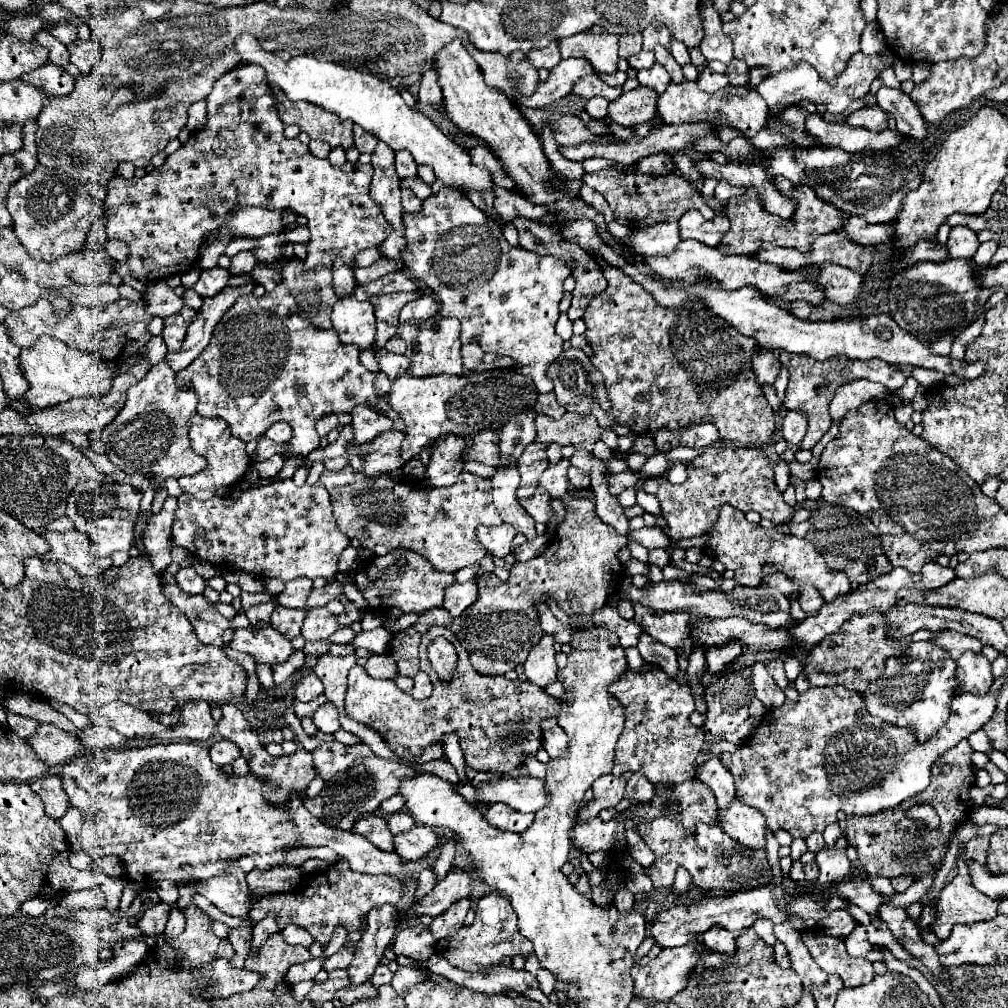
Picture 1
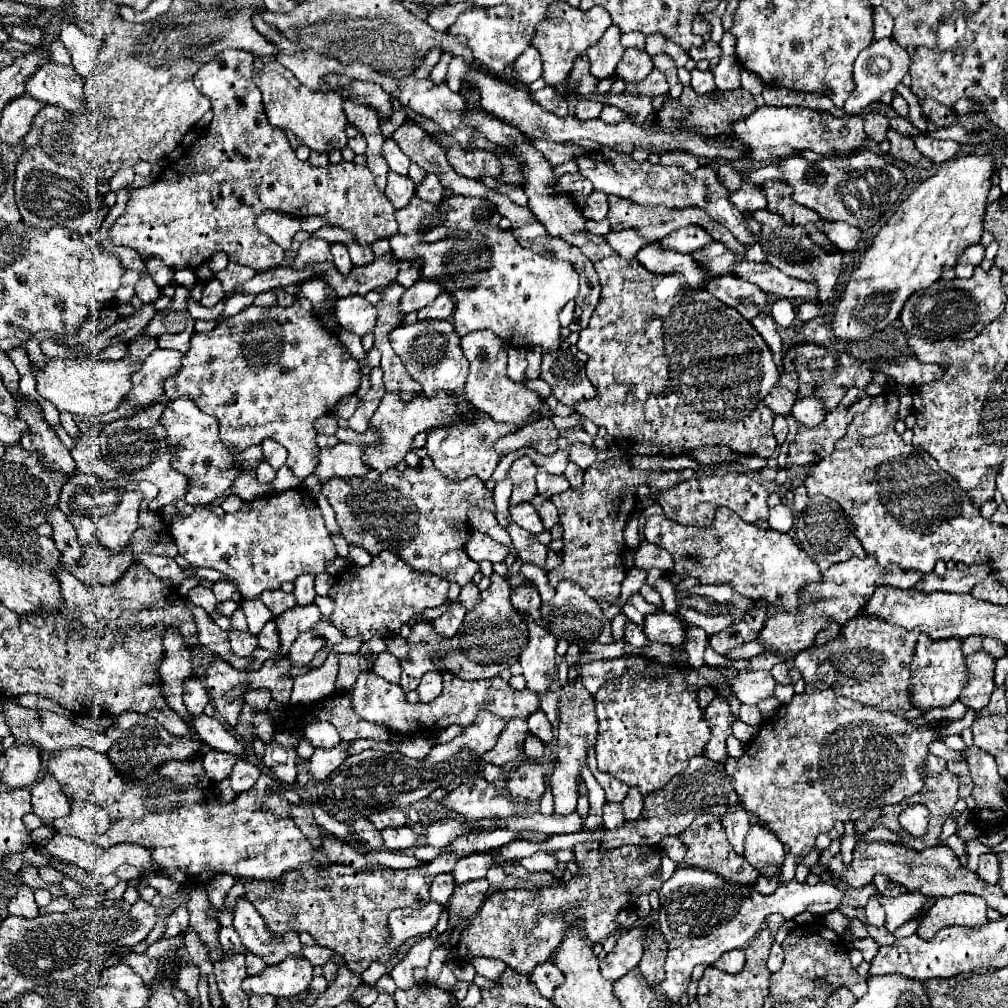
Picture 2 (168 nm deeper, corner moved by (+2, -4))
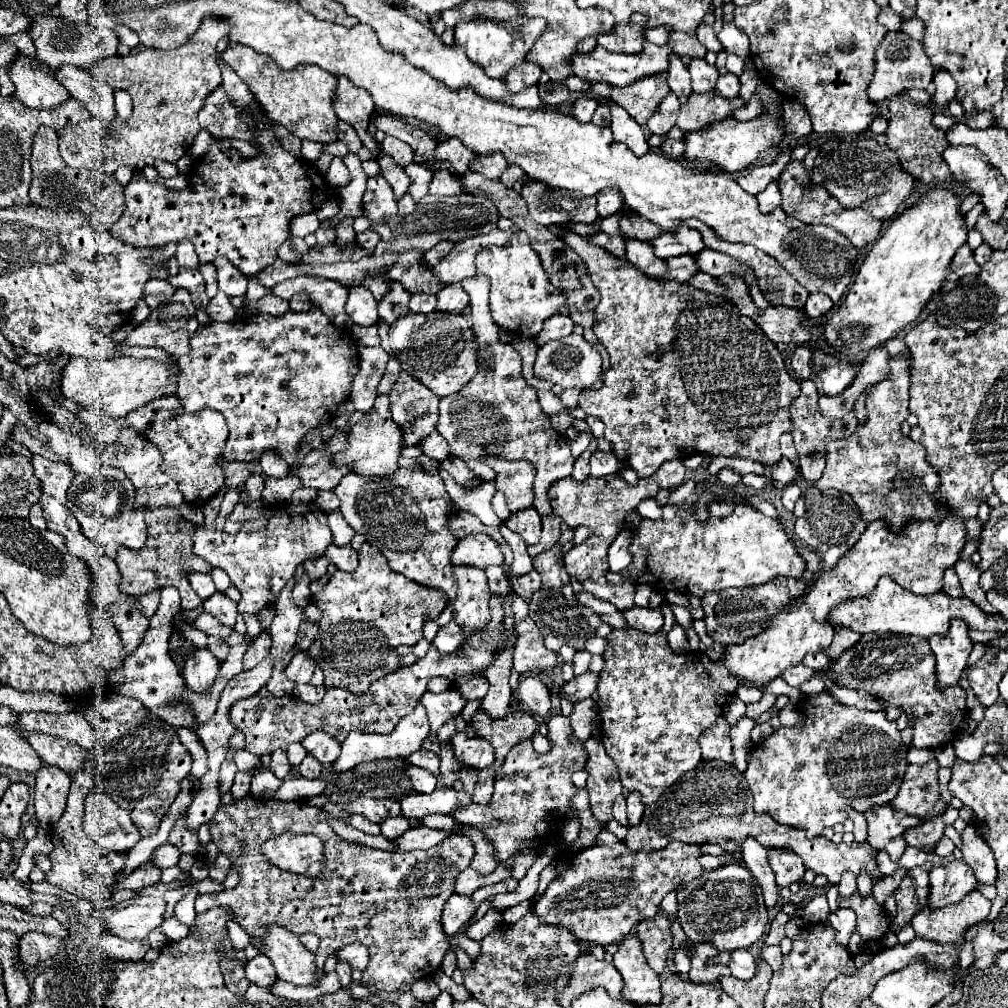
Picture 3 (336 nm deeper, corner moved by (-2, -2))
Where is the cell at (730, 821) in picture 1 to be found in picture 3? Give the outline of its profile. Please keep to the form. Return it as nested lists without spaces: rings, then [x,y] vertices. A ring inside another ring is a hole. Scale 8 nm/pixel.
[[[768,851],[770,867],[776,875],[776,883],[780,887],[788,887],[792,883],[802,883],[804,879],[804,863],[792,851]]]

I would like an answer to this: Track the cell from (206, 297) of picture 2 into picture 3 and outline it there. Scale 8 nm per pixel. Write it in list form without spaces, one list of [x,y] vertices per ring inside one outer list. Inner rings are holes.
[[[222,291],[210,299],[206,313],[212,321],[222,321],[222,323],[232,323],[236,319],[236,307],[232,307],[230,299],[226,295],[222,295]]]

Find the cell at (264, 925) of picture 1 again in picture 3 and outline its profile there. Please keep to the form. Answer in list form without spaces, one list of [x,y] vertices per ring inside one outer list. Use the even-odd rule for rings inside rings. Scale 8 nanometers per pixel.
[[[258,955],[254,957],[248,965],[246,965],[246,979],[262,989],[268,989],[278,977],[276,977],[276,969],[272,965],[272,961],[266,955]]]

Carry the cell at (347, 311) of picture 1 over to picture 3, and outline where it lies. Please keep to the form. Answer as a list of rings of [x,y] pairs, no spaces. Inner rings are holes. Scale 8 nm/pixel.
[[[364,285],[350,287],[350,295],[346,301],[346,313],[358,325],[364,325],[364,327],[374,325],[378,321],[378,301]]]

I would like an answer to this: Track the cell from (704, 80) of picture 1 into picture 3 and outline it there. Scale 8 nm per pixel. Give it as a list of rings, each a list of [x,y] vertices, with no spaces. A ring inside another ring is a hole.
[[[692,59],[688,69],[690,69],[690,75],[692,75],[694,93],[714,91],[716,79],[718,79],[718,69],[714,65],[708,65],[706,59]]]

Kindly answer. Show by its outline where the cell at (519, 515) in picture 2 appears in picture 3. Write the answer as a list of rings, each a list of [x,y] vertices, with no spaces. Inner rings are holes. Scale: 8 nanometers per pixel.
[[[532,507],[526,511],[512,513],[512,517],[506,521],[506,527],[518,533],[528,545],[538,543],[540,539],[540,515]]]

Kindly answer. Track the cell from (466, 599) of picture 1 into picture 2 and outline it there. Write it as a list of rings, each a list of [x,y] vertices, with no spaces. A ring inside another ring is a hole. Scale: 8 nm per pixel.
[[[456,599],[456,601],[448,601],[448,611],[444,615],[440,615],[438,619],[434,619],[434,629],[438,635],[446,635],[452,637],[458,627],[462,625],[462,619],[466,615],[464,605]]]

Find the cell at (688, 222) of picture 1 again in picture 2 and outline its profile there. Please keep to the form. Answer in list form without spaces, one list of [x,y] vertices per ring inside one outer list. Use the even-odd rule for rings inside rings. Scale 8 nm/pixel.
[[[686,225],[668,237],[660,241],[662,249],[674,249],[680,253],[694,253],[702,247],[706,247],[712,241],[712,237],[700,227],[700,225]]]

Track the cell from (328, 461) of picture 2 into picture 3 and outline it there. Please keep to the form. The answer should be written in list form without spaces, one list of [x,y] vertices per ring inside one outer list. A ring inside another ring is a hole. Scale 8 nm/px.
[[[312,451],[304,459],[300,459],[298,467],[292,469],[290,473],[300,479],[302,487],[324,491],[334,489],[340,483],[342,475],[346,475],[348,471],[350,471],[348,467],[334,467],[330,463],[330,455],[324,455],[322,451]]]

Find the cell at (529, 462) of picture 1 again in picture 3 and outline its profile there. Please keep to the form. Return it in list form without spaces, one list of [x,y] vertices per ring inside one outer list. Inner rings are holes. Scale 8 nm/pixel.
[[[489,456],[486,465],[494,469],[496,477],[496,491],[504,493],[506,505],[512,513],[524,511],[532,507],[532,481],[534,481],[534,467],[526,461],[506,461],[500,457]]]

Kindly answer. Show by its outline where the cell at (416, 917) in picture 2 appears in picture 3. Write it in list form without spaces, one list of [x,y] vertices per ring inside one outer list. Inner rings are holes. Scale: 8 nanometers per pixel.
[[[452,895],[448,899],[448,903],[444,905],[444,913],[442,913],[442,925],[446,935],[454,935],[460,931],[460,927],[476,913],[478,905],[472,901],[472,897],[466,895]]]

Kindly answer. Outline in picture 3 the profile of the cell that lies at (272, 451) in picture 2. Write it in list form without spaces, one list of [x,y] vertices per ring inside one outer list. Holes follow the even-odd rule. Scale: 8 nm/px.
[[[276,453],[262,455],[258,463],[260,463],[260,467],[264,469],[264,473],[268,477],[286,477],[290,473],[290,467],[286,465],[286,461],[280,455],[276,455]]]

